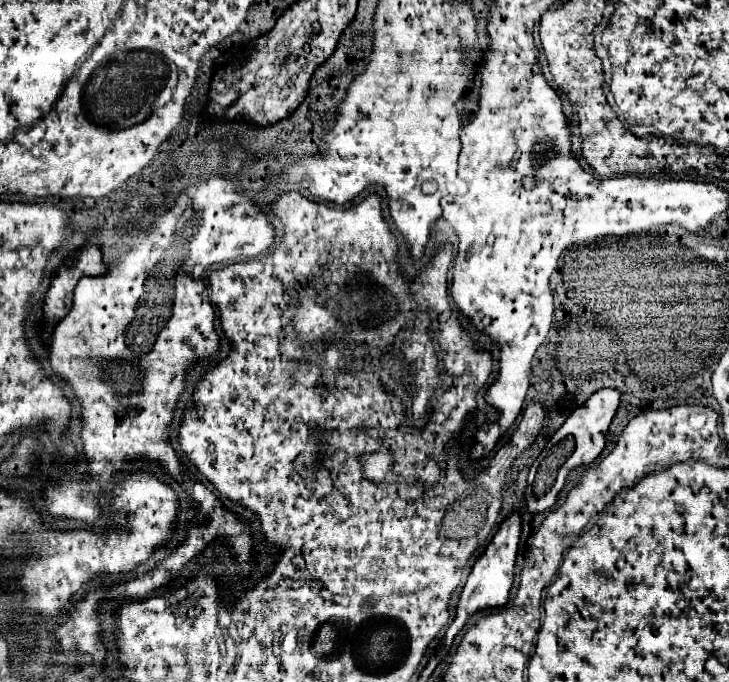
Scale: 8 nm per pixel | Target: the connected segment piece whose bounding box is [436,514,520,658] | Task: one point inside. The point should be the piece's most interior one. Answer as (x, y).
(489, 583)

